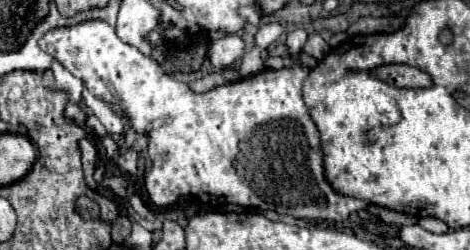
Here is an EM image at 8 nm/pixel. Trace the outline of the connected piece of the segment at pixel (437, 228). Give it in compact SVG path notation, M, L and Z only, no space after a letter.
M423 217L423 219L419 219L419 225L431 233L447 233L449 231L449 227L441 219L435 219L435 217Z

